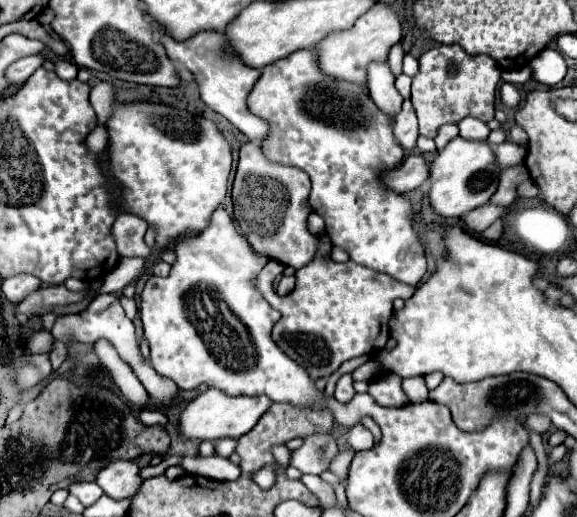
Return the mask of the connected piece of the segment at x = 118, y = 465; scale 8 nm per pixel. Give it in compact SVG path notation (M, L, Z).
M116 460L98 474L96 484L114 500L132 498L142 486L140 466L134 460Z

